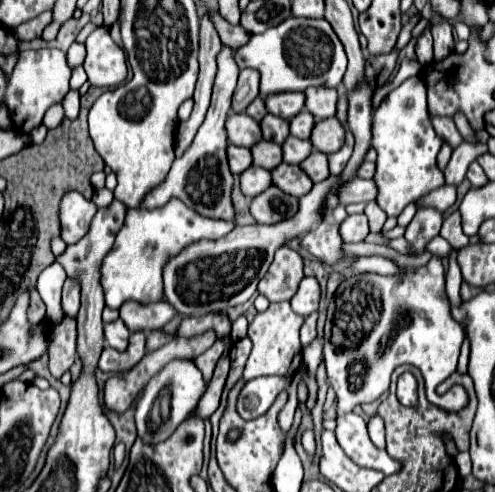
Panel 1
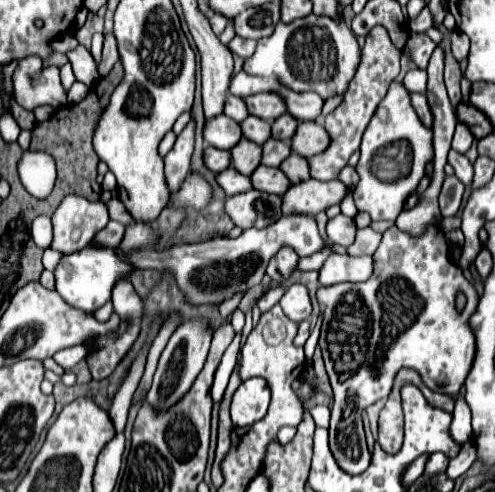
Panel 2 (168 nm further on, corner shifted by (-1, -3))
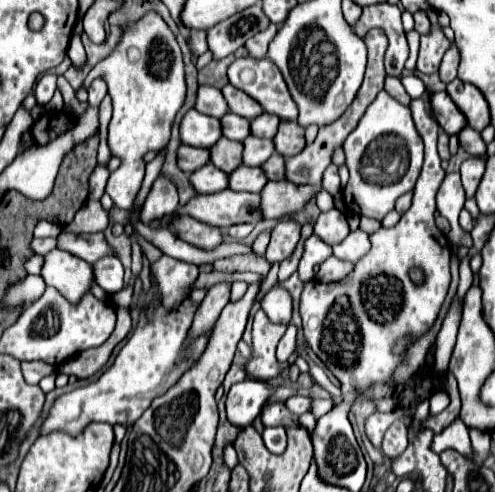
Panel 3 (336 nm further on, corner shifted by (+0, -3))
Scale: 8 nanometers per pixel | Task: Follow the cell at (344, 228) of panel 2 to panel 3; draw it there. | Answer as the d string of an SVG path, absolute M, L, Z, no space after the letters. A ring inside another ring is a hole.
M332 208L332 210L328 210L328 212L322 212L322 214L318 216L318 220L316 220L314 234L316 234L322 242L326 242L326 244L330 244L330 246L340 244L340 242L350 234L346 216L344 216L340 210L336 210L336 208Z

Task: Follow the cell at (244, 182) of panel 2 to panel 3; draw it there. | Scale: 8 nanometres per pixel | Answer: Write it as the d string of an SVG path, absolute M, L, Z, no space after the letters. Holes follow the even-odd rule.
M204 164L190 174L190 184L198 194L214 194L228 188L226 178L228 174L220 172L218 168L212 168L212 164Z

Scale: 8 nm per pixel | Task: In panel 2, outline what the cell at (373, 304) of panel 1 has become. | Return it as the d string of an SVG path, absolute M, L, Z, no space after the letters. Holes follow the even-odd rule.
M393 226L383 232L383 240L373 258L375 274L367 282L321 286L317 290L319 304L323 304L319 348L323 350L325 370L335 396L329 446L337 464L349 474L367 470L369 448L365 438L339 438L339 428L343 426L347 436L355 436L357 418L361 420L361 412L369 404L389 396L399 368L415 368L425 386L433 392L457 394L465 382L475 352L469 316L473 314L479 296L474 285L463 276L461 268L453 264L445 234L437 226L427 228L419 238ZM459 292L466 298L463 310L457 310L455 306ZM355 354L361 356L361 362L351 374Z

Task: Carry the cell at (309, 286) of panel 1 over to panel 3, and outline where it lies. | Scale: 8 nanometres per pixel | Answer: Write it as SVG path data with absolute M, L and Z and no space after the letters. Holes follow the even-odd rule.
M272 286L260 300L260 308L274 324L288 324L292 314L292 298L282 286Z

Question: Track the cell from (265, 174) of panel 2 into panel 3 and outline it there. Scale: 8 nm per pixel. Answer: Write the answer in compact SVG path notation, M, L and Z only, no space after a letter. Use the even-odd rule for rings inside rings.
M244 164L228 174L228 188L234 192L260 192L266 182L268 180L260 168L248 168Z

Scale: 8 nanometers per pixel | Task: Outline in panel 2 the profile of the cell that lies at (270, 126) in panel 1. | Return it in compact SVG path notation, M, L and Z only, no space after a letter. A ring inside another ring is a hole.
M249 116L249 120L241 122L241 128L243 128L243 136L257 142L259 146L263 146L271 138L271 124L263 118Z

